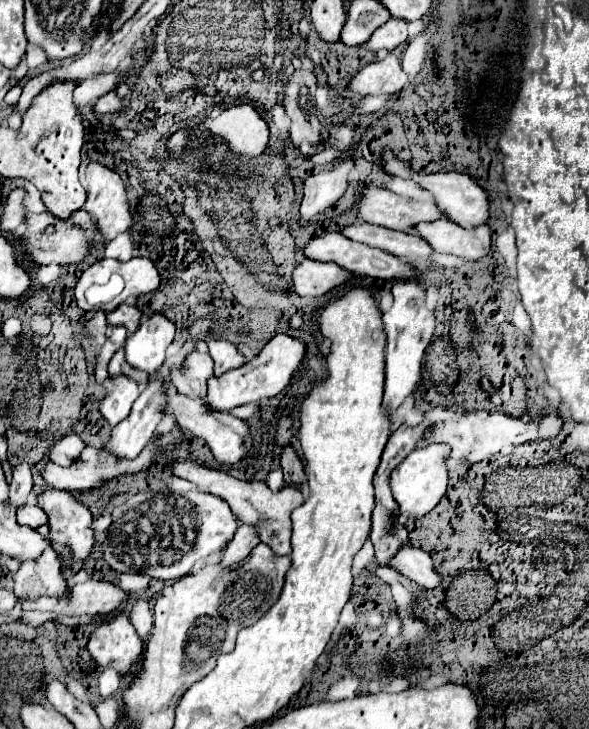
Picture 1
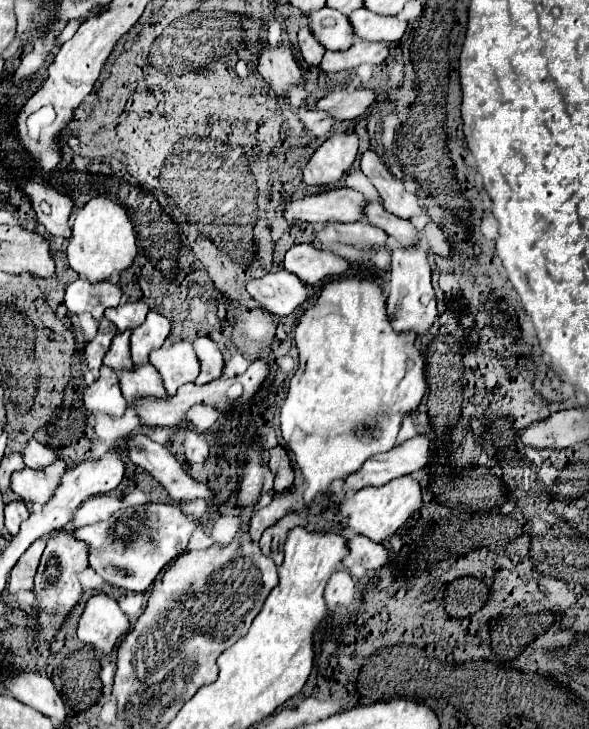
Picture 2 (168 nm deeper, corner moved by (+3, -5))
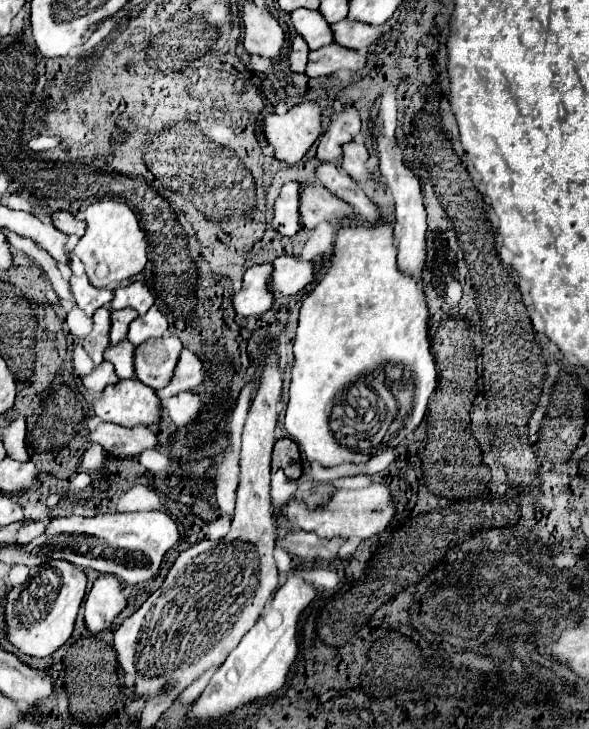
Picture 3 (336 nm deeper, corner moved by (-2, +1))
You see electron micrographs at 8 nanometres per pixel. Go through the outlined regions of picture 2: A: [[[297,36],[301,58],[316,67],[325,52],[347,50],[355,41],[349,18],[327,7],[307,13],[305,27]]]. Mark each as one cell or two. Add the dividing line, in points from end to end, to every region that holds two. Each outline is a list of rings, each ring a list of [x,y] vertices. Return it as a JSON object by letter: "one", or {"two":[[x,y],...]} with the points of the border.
{"A":{"two":[[305,25],[316,40],[327,50]]}}

